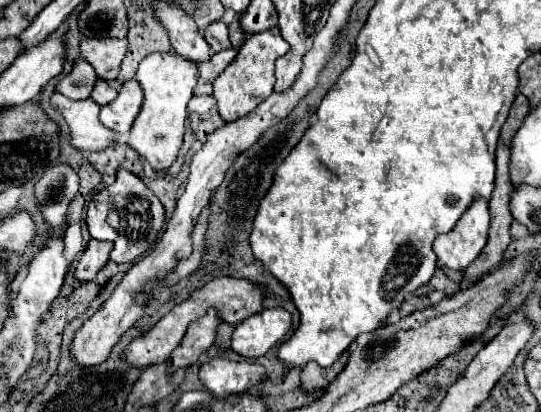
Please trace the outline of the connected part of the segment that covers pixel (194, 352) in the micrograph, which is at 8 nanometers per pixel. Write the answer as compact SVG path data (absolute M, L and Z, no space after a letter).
M209 310L199 320L191 322L181 344L171 352L171 358L169 358L171 366L187 368L187 366L195 364L207 352L207 348L213 344L217 324L219 324L219 318L213 310Z

